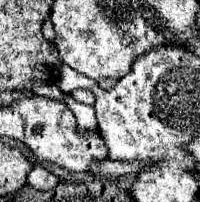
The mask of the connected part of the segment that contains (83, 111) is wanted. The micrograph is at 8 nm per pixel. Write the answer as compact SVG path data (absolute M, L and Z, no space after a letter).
M64 94L62 102L68 104L68 108L74 112L74 116L76 116L76 120L78 120L80 132L88 132L88 130L96 130L96 128L98 128L98 122L96 122L96 116L94 116L94 106L76 102L76 100L72 98L72 94Z

